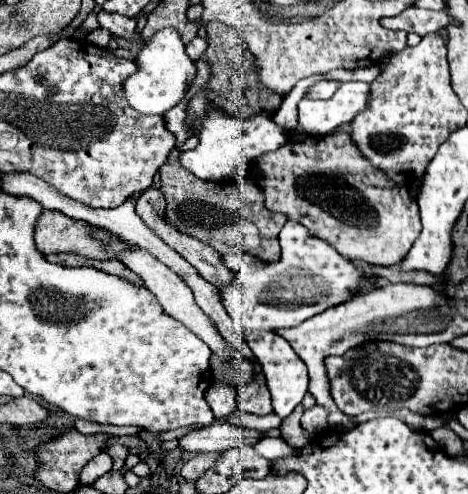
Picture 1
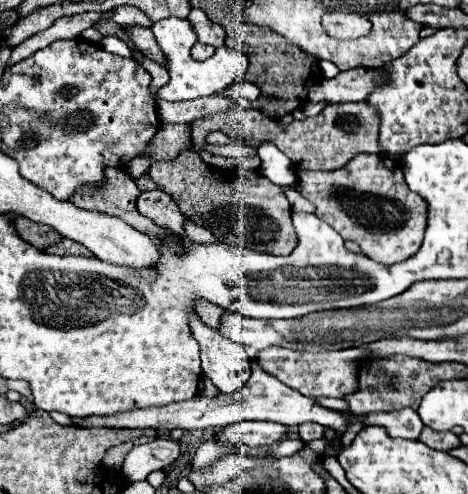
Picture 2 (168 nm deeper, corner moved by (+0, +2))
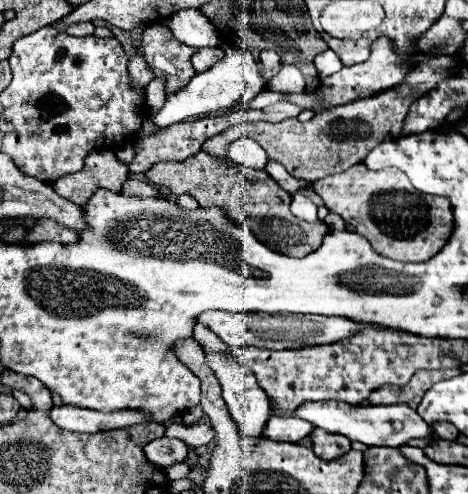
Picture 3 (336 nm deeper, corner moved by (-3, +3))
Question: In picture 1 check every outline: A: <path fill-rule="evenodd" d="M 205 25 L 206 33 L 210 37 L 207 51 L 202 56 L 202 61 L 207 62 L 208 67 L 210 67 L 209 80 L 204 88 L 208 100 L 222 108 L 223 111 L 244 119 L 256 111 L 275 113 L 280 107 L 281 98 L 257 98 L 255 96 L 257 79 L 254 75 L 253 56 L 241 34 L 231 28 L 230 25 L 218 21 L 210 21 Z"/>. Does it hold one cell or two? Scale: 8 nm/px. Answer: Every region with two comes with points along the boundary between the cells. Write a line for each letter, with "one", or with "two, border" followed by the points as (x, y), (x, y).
A: one

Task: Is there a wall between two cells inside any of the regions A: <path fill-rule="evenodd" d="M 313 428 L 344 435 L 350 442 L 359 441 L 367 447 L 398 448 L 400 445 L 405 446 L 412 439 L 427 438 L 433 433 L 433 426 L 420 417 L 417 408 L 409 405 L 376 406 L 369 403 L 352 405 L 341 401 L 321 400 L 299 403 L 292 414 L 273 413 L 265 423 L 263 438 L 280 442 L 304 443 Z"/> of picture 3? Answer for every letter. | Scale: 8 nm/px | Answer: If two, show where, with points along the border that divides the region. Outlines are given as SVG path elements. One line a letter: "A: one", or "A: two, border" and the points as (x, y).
A: two, border (290, 415), (302, 418), (313, 427)

